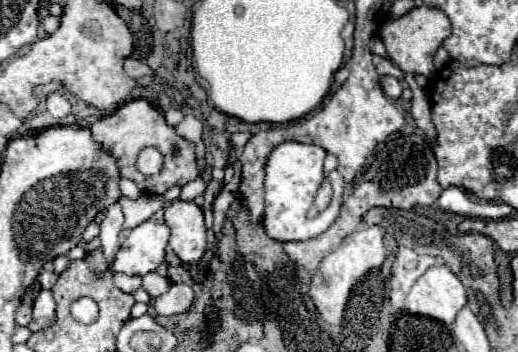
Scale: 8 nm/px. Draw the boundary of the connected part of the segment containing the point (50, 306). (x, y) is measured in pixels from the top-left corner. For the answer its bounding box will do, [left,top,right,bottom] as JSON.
[28,291,56,331]

